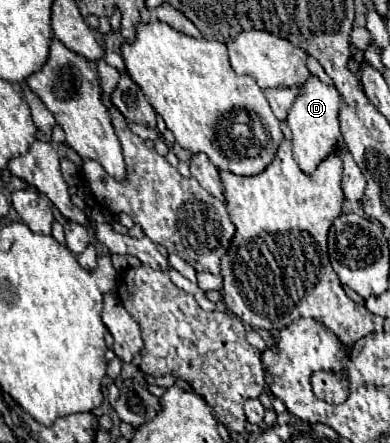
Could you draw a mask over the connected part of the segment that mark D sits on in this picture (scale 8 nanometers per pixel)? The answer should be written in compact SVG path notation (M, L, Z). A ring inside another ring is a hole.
M311 74L307 78L307 82L301 86L301 92L289 110L287 122L293 132L293 154L295 154L295 160L303 172L307 172L307 174L313 172L317 168L317 164L333 152L337 140L341 138L339 118L337 118L339 106L341 104L339 104L337 88L323 84L317 76Z

